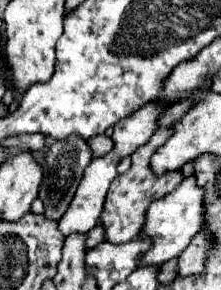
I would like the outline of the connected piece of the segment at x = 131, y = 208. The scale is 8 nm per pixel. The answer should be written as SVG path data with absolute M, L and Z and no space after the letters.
M173 126L169 128L159 128L155 134L153 134L153 140L149 140L147 144L143 144L141 148L137 148L133 152L133 166L125 172L125 174L119 174L109 192L107 192L107 200L105 200L105 206L103 206L103 214L101 214L101 224L105 226L105 240L107 242L113 242L113 244L123 244L123 242L129 242L133 238L137 238L143 230L143 224L145 224L145 214L147 214L147 208L153 200L169 194L173 188L177 188L177 184L181 184L183 180L183 172L177 170L177 172L165 172L161 176L157 176L153 170L151 170L151 156L157 148L161 148L161 144L165 144L165 140L173 136Z

